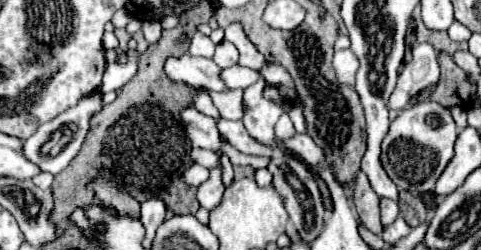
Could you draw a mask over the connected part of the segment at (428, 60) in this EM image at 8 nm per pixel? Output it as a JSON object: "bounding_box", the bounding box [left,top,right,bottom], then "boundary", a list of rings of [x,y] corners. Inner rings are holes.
{"bounding_box":[386,44,440,110],"boundary":[[[414,44],[412,60],[404,66],[398,76],[396,88],[386,102],[388,110],[402,110],[410,98],[414,98],[426,86],[434,86],[440,78],[440,68],[436,62],[436,50],[432,44]]]}

